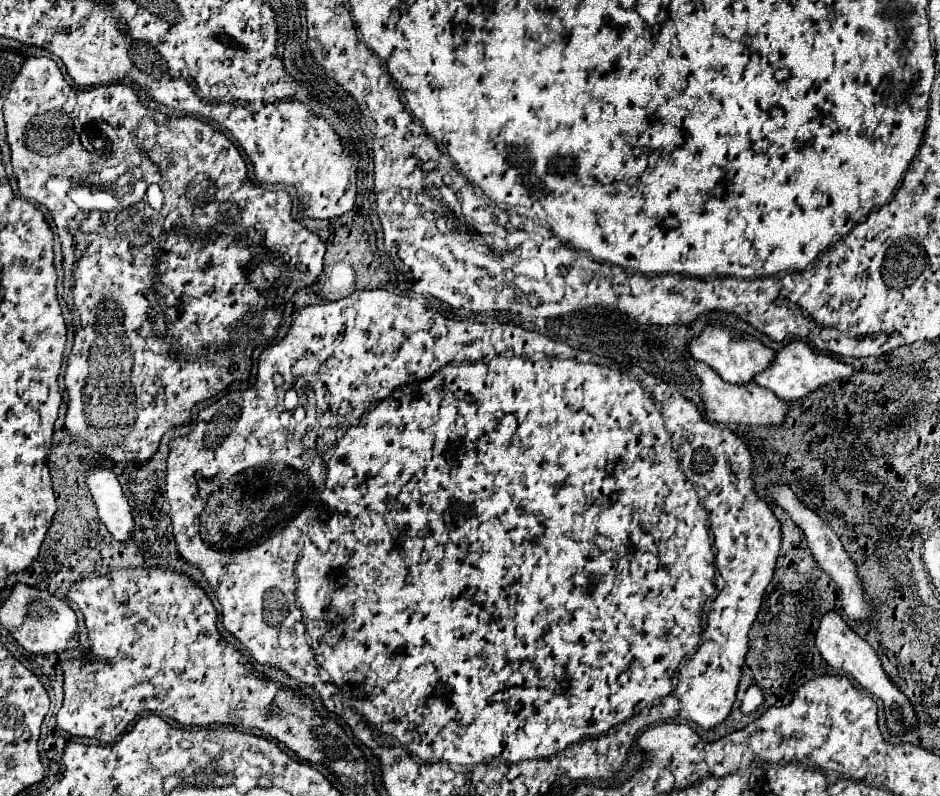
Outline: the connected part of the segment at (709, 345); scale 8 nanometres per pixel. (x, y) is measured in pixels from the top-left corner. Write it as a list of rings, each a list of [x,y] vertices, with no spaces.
[[[708,325],[700,337],[690,341],[690,353],[696,361],[706,363],[710,369],[714,369],[726,383],[736,383],[736,385],[748,385],[754,381],[754,375],[758,375],[760,371],[764,371],[766,367],[770,367],[770,363],[774,361],[774,351],[764,347],[756,337],[750,337],[750,341],[746,341],[744,337],[734,337],[730,335],[728,329],[720,327],[720,325]]]

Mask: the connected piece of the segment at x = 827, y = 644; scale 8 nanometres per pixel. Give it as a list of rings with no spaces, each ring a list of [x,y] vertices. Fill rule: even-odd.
[[[828,611],[822,619],[820,619],[820,627],[816,631],[816,645],[818,645],[818,651],[820,655],[824,657],[824,661],[838,669],[838,671],[844,671],[846,675],[854,677],[854,681],[858,685],[862,685],[866,691],[870,691],[872,695],[876,695],[878,699],[884,701],[884,717],[886,717],[886,727],[890,729],[892,735],[902,735],[910,729],[916,727],[916,715],[914,715],[914,709],[912,709],[912,703],[906,699],[906,695],[902,695],[902,691],[898,691],[898,687],[890,681],[890,677],[886,675],[886,671],[882,669],[882,663],[878,659],[878,655],[874,653],[874,649],[862,639],[858,637],[848,625],[846,621],[836,613],[836,611]],[[892,705],[900,705],[902,707],[902,721],[896,721],[894,715],[892,715]]]

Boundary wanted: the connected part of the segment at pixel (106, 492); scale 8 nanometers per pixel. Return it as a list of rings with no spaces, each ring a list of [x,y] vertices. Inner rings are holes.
[[[90,467],[86,483],[102,523],[108,527],[116,541],[128,543],[134,535],[134,517],[116,475],[104,467]]]

